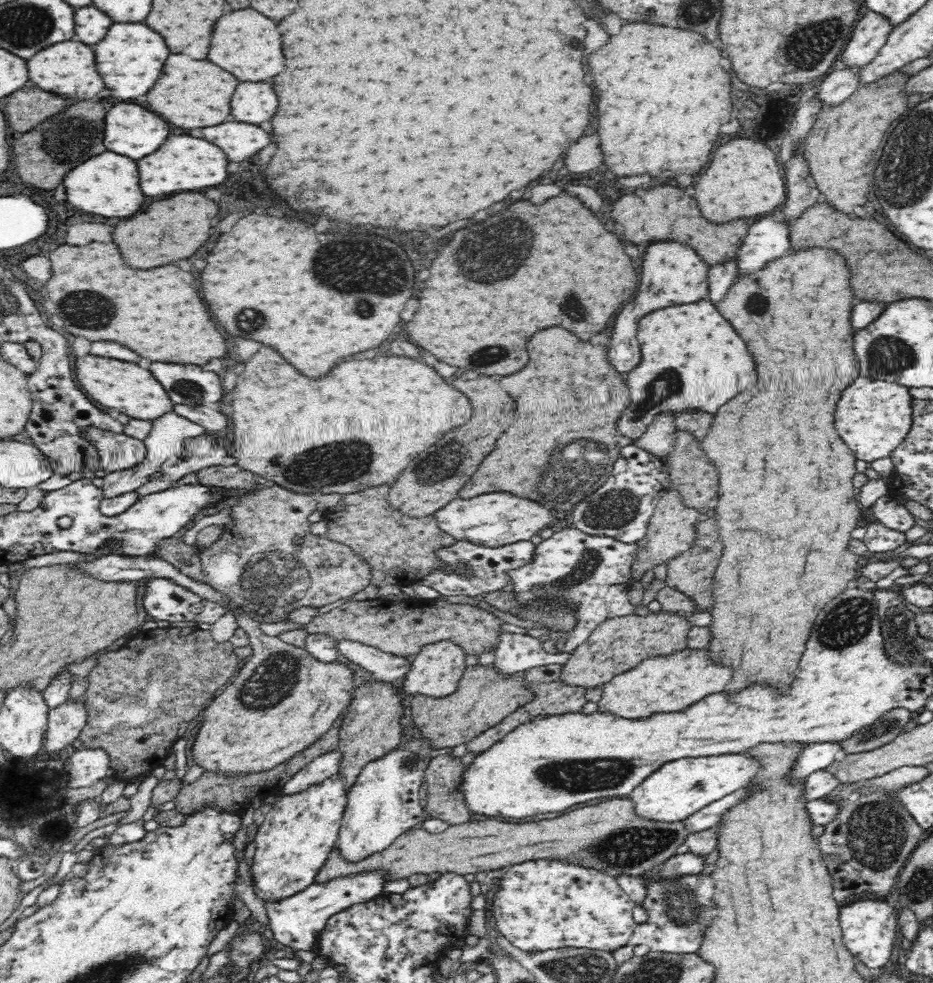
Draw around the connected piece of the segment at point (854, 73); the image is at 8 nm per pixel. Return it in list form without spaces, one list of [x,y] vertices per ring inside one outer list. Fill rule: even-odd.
[[[844,68],[827,74],[811,100],[818,101],[823,108],[841,106],[857,91],[860,70],[862,68]]]

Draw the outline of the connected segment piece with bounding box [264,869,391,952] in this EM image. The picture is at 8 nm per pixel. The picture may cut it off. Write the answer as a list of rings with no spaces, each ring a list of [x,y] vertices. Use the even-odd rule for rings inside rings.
[[[368,869],[364,872],[334,877],[325,883],[310,884],[306,890],[290,896],[290,898],[264,904],[270,930],[274,938],[284,944],[288,951],[306,950],[306,952],[310,952],[330,916],[344,912],[354,904],[364,904],[378,898],[384,892],[386,883],[390,881],[390,873],[386,869]]]

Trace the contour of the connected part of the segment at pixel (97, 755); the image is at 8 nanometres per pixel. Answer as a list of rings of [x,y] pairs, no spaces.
[[[98,748],[71,751],[64,764],[64,772],[68,774],[66,786],[70,788],[86,788],[108,776],[109,756]]]

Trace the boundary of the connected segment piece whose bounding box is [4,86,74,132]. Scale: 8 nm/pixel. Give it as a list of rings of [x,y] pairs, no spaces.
[[[24,86],[22,90],[8,96],[8,102],[4,106],[4,116],[10,124],[10,128],[14,128],[16,132],[28,132],[30,128],[34,128],[38,124],[24,124],[22,120],[28,120],[28,122],[46,120],[46,118],[66,110],[72,104],[74,104],[72,100],[62,100],[58,96],[50,96],[48,92],[42,92],[40,88]]]

